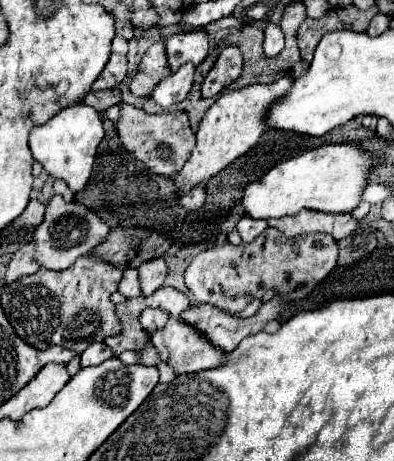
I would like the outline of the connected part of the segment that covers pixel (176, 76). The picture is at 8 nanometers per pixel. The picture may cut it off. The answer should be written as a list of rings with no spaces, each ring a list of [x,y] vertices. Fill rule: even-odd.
[[[194,63],[182,65],[176,73],[168,75],[166,79],[162,79],[158,83],[158,87],[152,91],[152,99],[160,107],[170,107],[170,105],[176,105],[176,103],[184,101],[184,97],[188,95],[190,87],[192,87],[194,71],[196,71]]]

